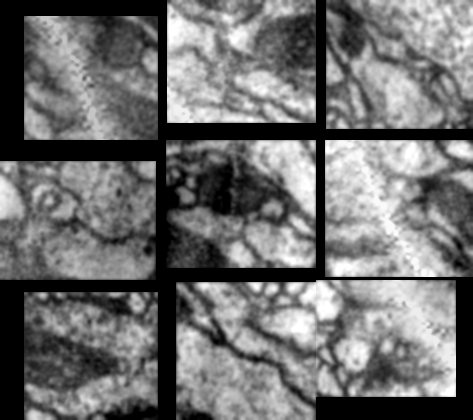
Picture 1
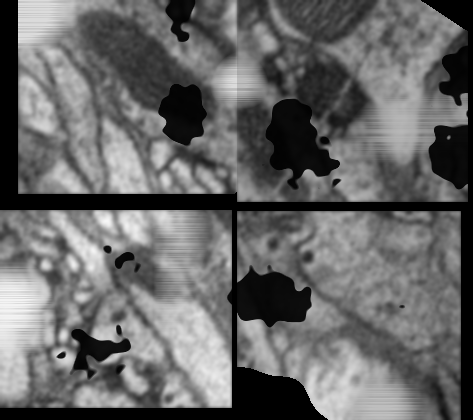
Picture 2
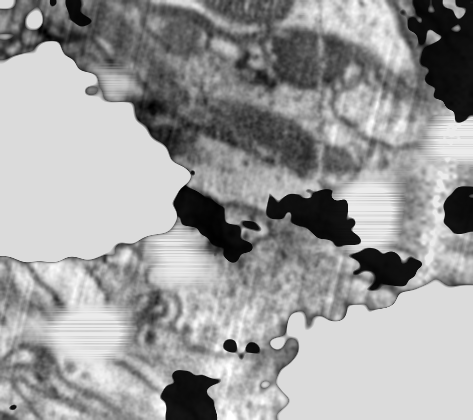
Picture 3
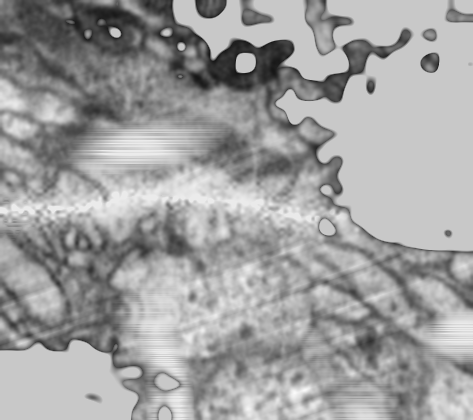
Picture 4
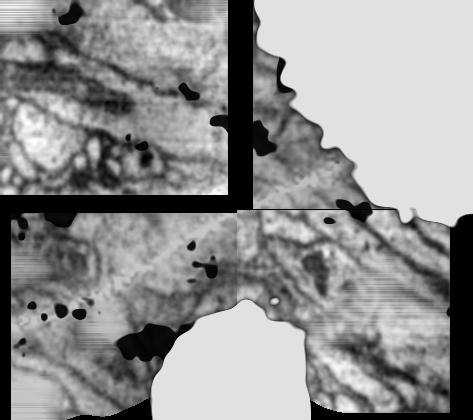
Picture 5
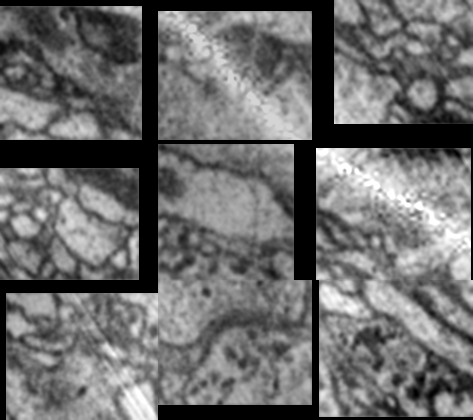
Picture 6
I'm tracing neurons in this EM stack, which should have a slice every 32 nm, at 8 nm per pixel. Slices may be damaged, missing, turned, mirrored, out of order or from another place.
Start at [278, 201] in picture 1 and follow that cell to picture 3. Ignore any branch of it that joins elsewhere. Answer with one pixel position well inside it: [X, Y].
[353, 70]

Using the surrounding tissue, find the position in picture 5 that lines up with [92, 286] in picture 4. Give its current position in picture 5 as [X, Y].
[47, 239]

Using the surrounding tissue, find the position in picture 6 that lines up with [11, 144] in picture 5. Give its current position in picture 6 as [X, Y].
[54, 242]

